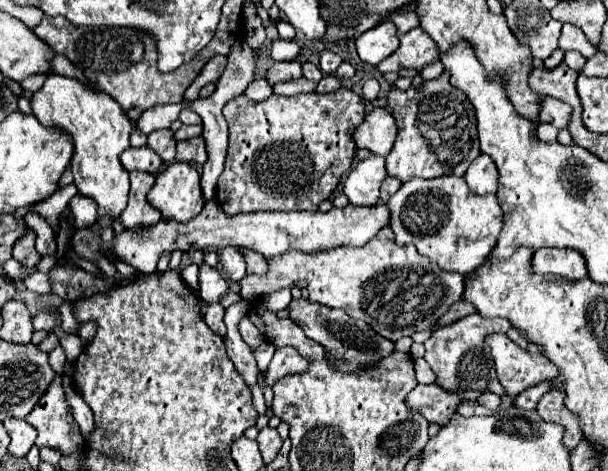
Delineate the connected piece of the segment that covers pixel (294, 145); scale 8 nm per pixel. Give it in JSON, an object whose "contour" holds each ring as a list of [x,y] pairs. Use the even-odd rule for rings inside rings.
{"contour":[[[341,87],[335,93],[305,93],[305,95],[293,95],[293,97],[283,97],[283,95],[271,95],[265,101],[249,101],[247,97],[239,95],[235,99],[231,99],[225,107],[223,107],[223,115],[229,123],[229,149],[227,149],[227,157],[225,157],[225,169],[217,181],[217,201],[221,203],[223,211],[227,215],[239,215],[239,213],[249,213],[249,211],[317,211],[317,205],[325,199],[329,199],[329,195],[335,191],[341,175],[351,167],[351,161],[355,157],[355,141],[351,139],[351,131],[363,123],[365,119],[365,109],[363,109],[363,99],[353,93],[351,89]]]}

